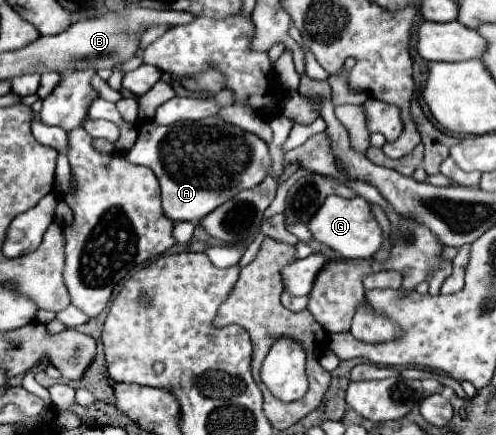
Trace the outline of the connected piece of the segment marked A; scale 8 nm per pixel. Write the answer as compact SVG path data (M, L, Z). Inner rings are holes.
M218 117L174 123L170 127L158 127L146 121L138 127L138 141L126 153L126 159L154 171L162 187L162 209L166 217L192 223L198 223L238 191L256 187L270 169L268 145Z

